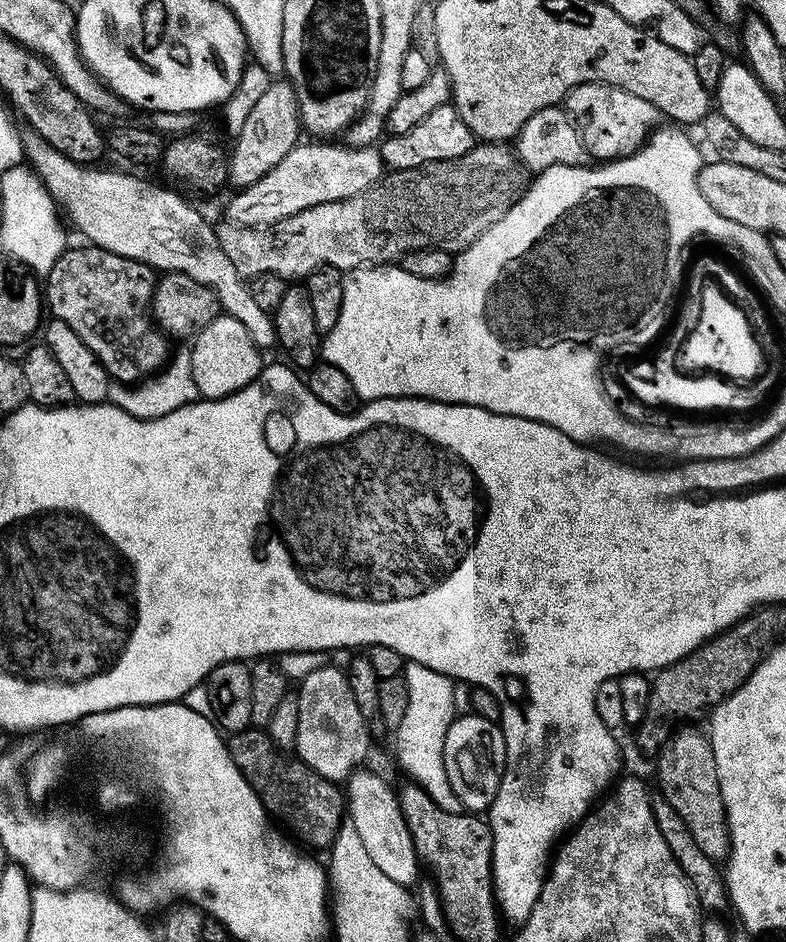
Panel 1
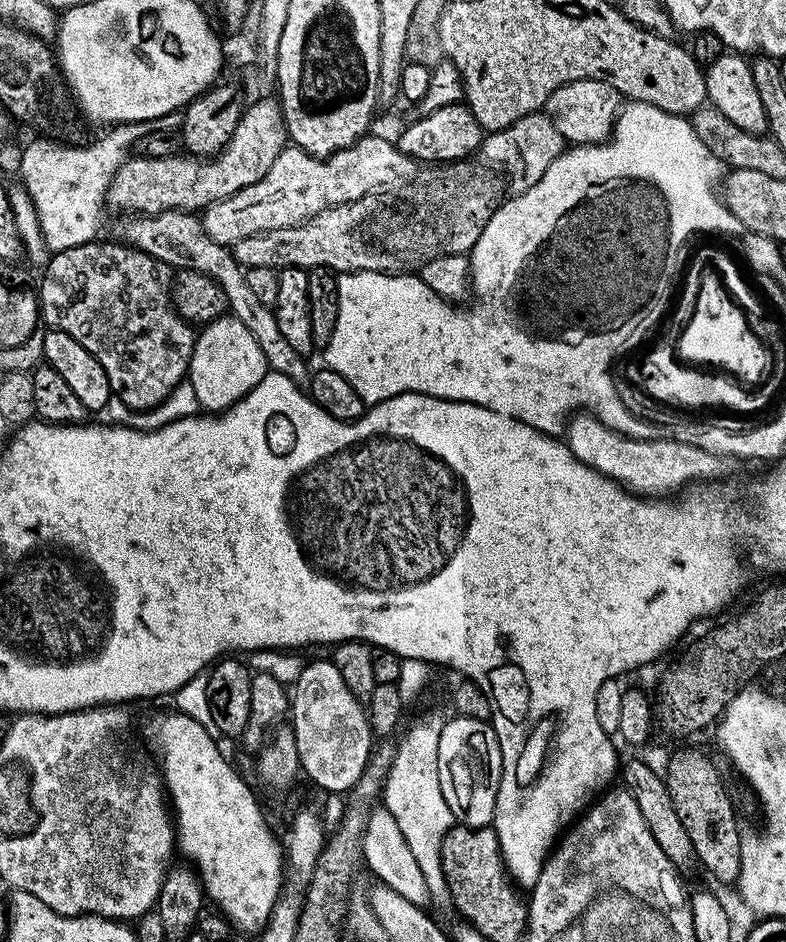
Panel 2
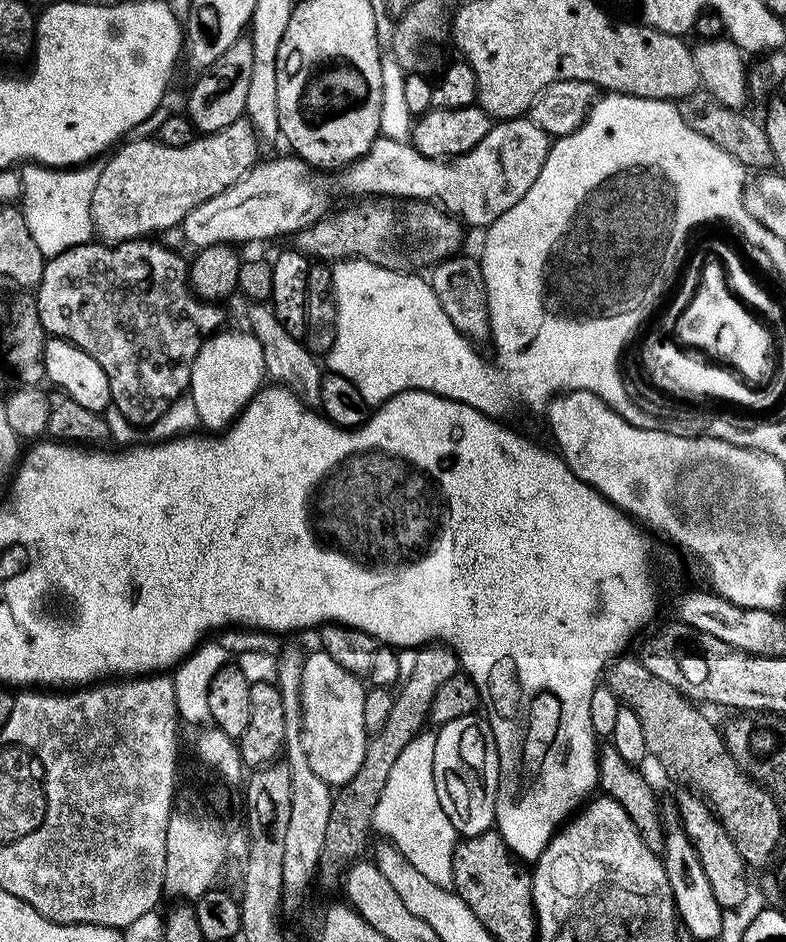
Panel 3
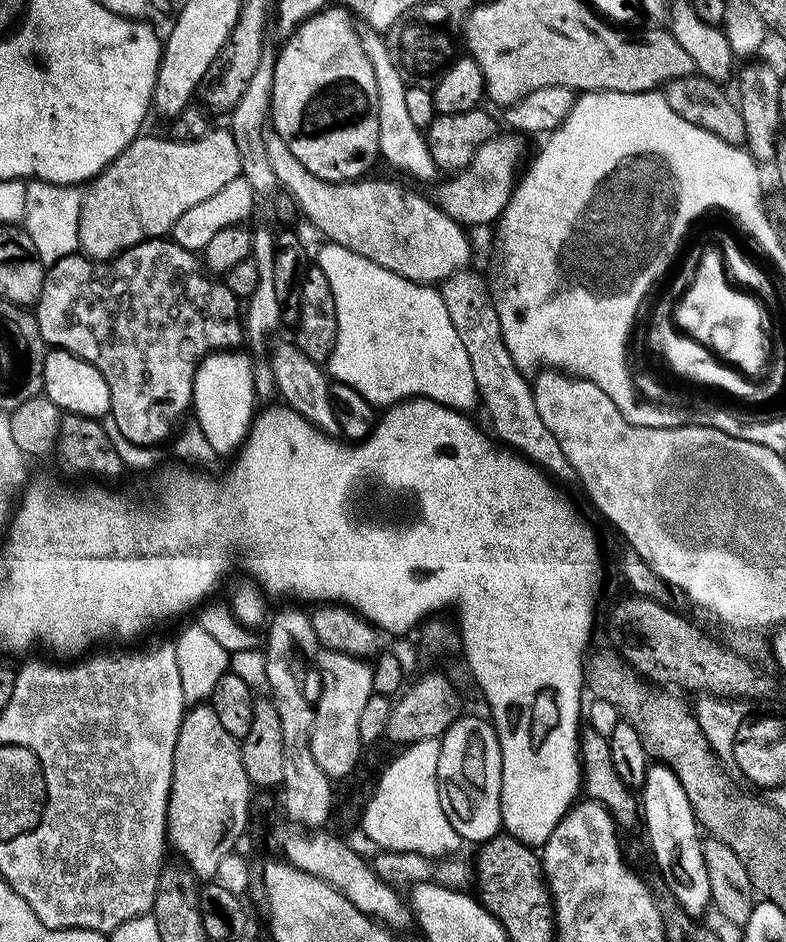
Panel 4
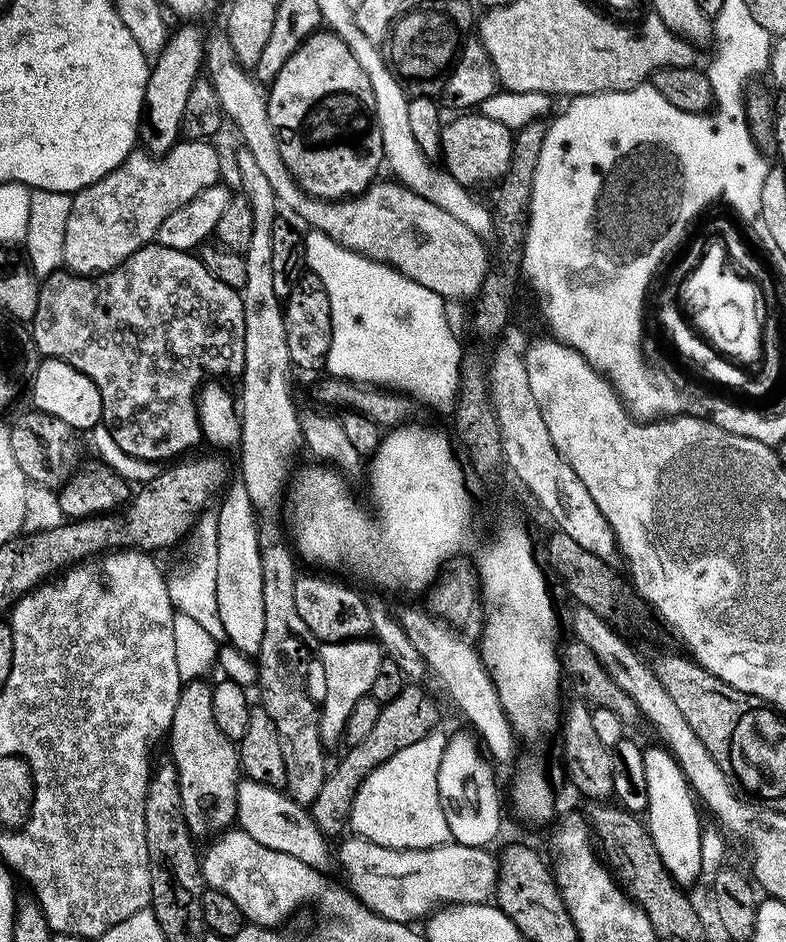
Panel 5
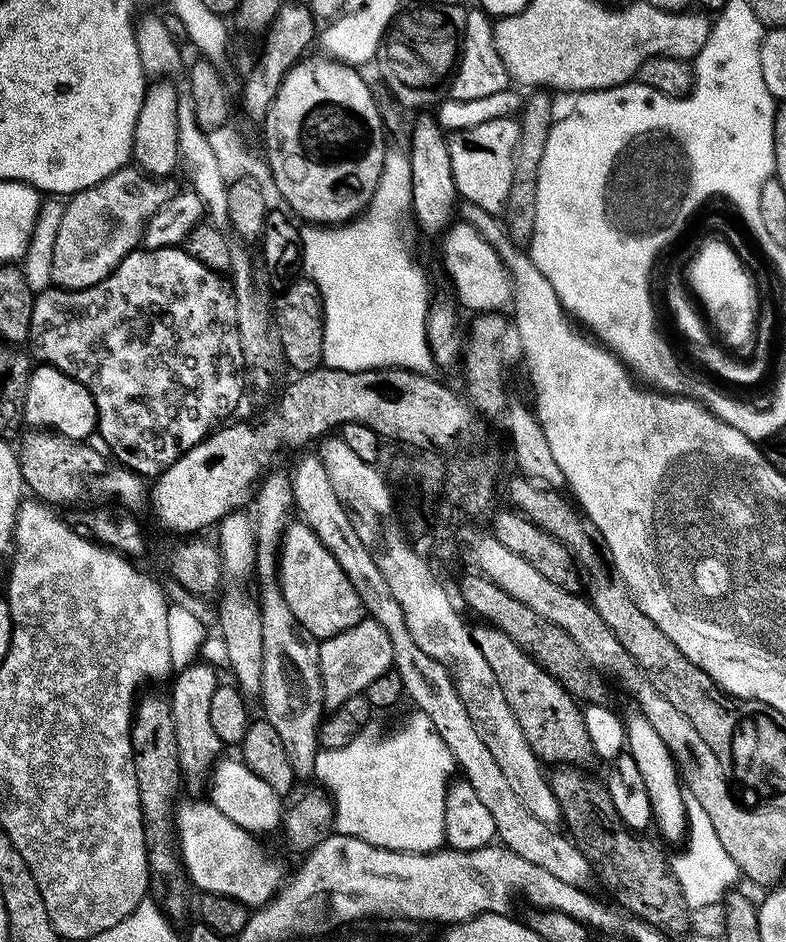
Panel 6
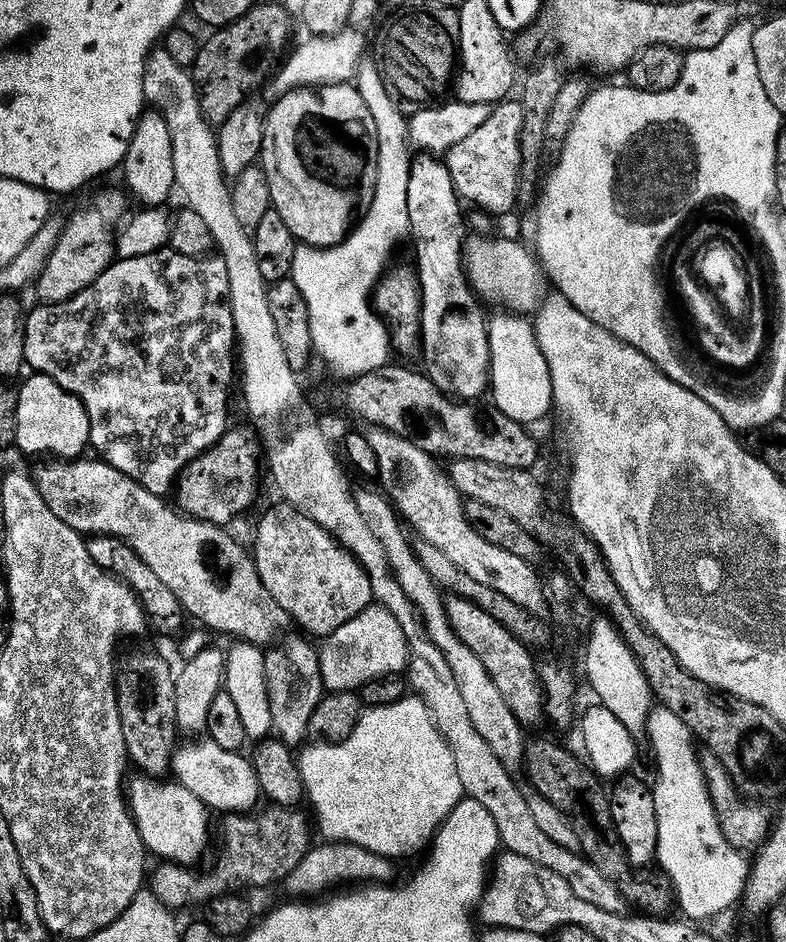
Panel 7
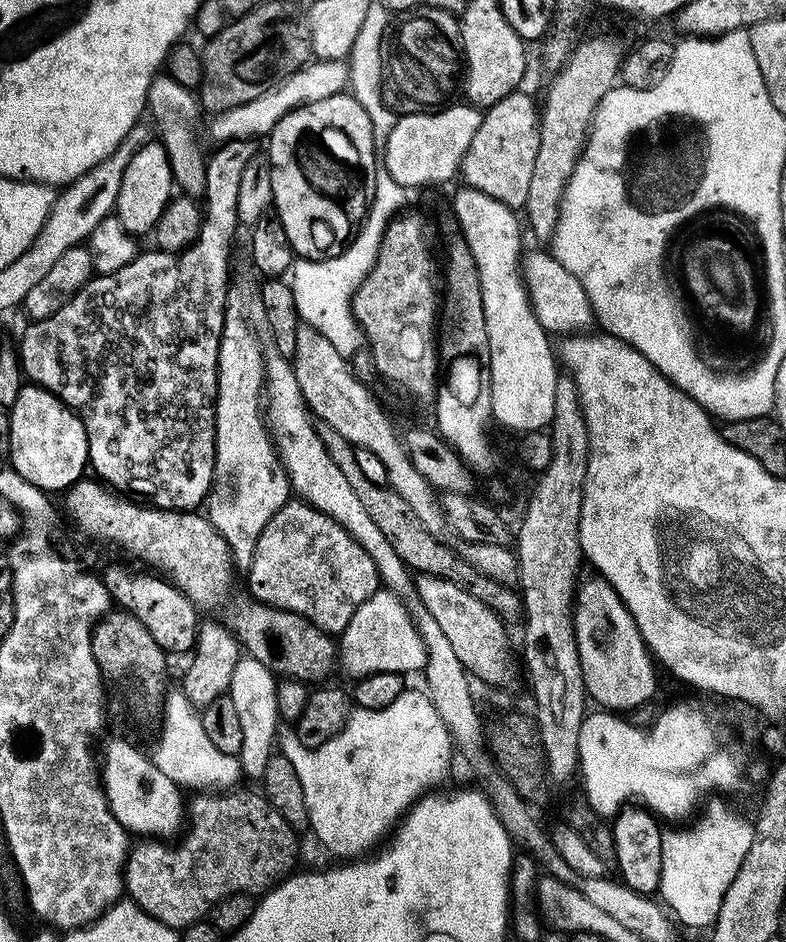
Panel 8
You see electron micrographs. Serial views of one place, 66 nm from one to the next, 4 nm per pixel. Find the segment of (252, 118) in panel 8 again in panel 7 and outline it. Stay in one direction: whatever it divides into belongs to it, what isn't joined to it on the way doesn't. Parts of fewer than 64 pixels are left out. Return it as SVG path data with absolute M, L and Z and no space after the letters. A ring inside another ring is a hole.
M345 26L330 36L308 36L296 49L291 49L283 59L277 72L269 79L263 92L269 101L299 87L315 87L322 84L349 83L356 75L360 61L364 58L364 36L361 29Z

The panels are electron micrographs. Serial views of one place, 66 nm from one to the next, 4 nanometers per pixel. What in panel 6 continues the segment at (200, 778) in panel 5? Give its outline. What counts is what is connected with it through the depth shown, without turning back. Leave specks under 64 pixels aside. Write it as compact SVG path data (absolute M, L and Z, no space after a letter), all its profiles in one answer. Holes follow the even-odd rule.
M195 662L177 671L171 681L173 684L170 699L174 718L174 738L178 738L178 758L185 777L200 776L204 771L205 775L221 755L220 739L218 734L214 734L210 723L210 701L218 683L216 676L218 676L217 669L212 665Z

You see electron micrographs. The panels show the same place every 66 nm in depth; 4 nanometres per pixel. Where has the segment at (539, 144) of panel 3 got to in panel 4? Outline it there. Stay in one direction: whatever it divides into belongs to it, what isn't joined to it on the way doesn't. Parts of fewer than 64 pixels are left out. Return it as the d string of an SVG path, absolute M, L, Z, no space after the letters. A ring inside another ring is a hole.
M497 134L486 141L474 154L465 168L449 175L448 181L437 190L435 199L451 220L462 226L468 224L488 224L499 221L505 215L505 208L512 199L514 185L517 183L516 171L520 168L520 140L516 134Z

